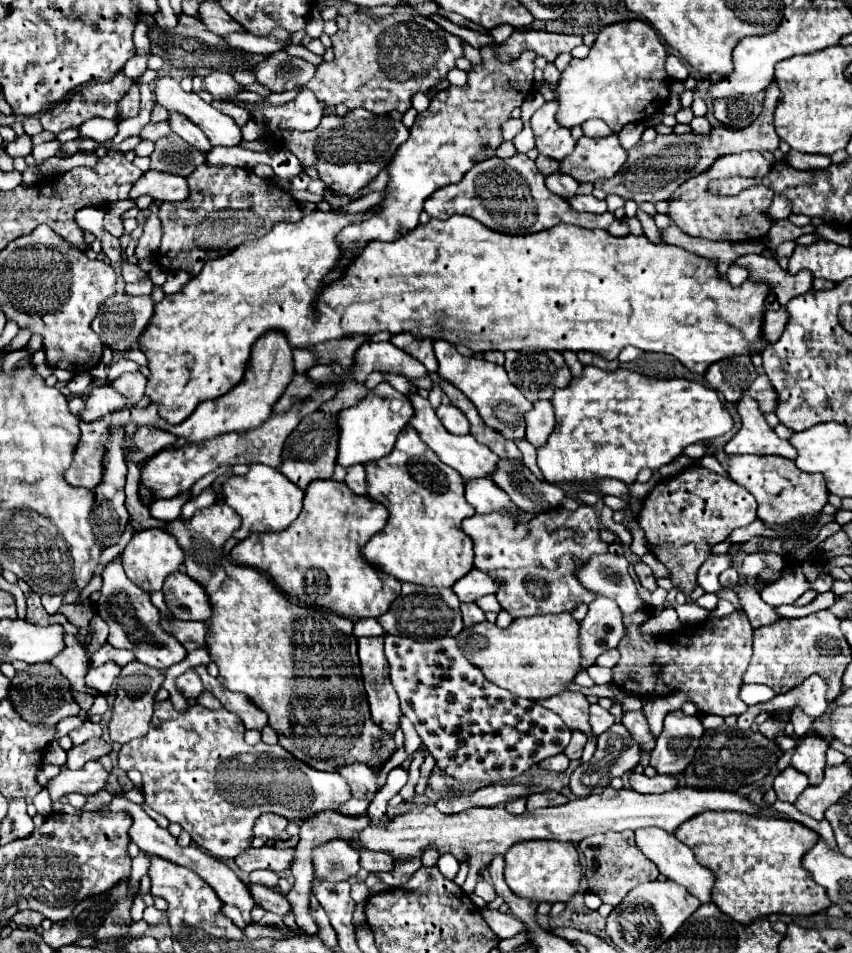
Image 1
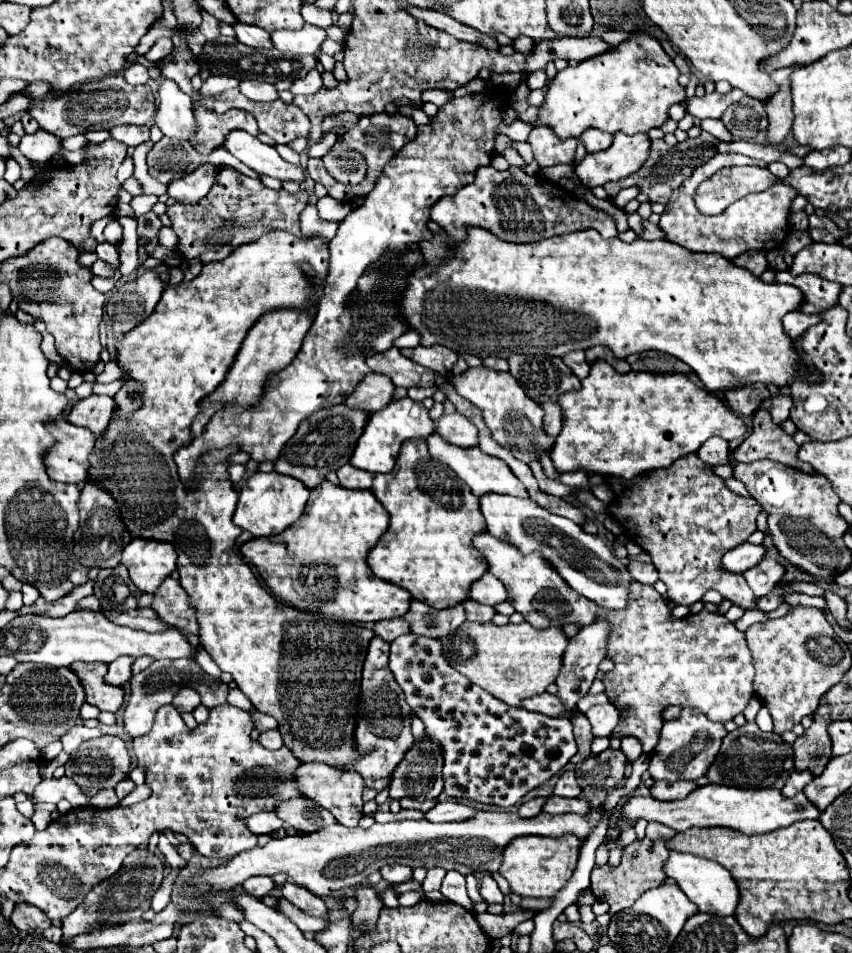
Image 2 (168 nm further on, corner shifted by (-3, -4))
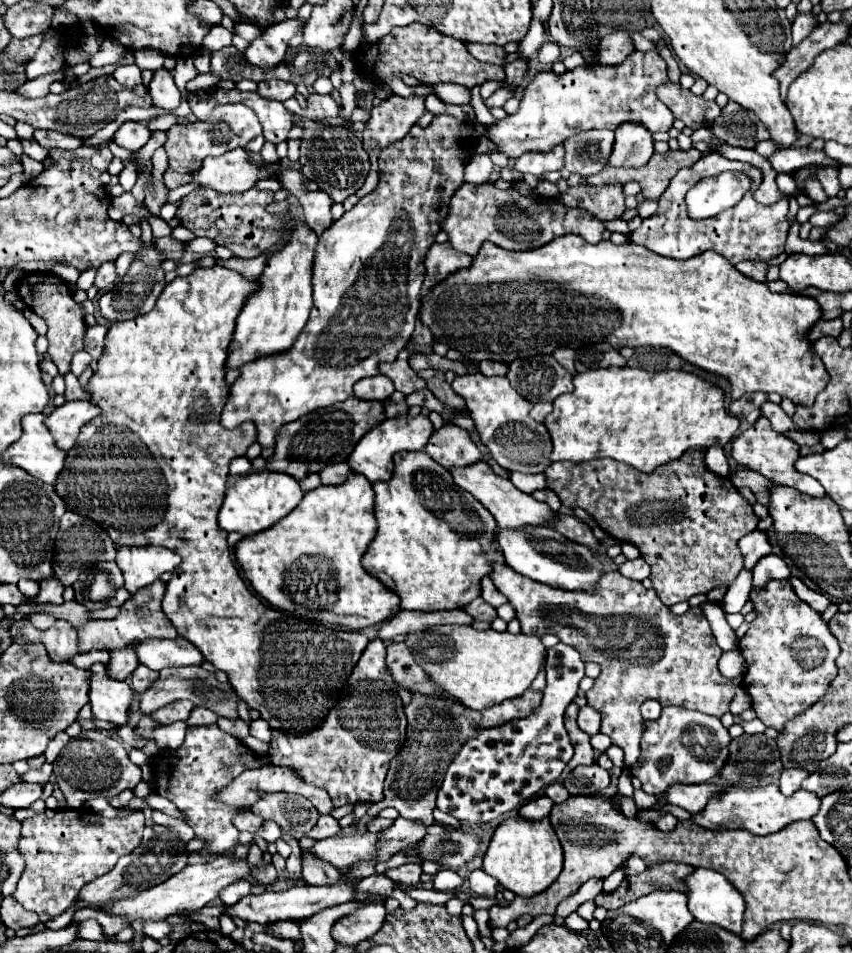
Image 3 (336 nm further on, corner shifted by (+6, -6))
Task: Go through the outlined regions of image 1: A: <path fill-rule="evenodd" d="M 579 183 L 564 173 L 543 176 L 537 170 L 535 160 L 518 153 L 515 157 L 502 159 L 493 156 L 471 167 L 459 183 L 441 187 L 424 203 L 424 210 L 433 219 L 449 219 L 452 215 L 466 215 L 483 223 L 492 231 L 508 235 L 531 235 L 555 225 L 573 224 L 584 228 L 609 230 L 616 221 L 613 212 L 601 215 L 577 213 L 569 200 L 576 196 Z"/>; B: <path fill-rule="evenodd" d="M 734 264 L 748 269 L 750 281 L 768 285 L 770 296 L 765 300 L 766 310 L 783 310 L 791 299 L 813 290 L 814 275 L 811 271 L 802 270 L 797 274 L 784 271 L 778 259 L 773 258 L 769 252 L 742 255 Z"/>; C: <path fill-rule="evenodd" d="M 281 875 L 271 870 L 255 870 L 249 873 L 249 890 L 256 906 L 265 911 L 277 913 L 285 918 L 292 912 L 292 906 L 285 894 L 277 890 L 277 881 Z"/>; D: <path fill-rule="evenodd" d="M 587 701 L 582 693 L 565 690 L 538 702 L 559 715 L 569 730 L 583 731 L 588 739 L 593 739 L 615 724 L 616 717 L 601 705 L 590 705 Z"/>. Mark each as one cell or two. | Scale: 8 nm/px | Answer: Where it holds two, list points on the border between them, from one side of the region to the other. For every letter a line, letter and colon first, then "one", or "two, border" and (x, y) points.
A: two, border (546, 176), (544, 183), (560, 197), (568, 200)
B: one
C: two, border (249, 885), (251, 883), (261, 884), (276, 889)
D: two, border (590, 705), (588, 724), (596, 735)

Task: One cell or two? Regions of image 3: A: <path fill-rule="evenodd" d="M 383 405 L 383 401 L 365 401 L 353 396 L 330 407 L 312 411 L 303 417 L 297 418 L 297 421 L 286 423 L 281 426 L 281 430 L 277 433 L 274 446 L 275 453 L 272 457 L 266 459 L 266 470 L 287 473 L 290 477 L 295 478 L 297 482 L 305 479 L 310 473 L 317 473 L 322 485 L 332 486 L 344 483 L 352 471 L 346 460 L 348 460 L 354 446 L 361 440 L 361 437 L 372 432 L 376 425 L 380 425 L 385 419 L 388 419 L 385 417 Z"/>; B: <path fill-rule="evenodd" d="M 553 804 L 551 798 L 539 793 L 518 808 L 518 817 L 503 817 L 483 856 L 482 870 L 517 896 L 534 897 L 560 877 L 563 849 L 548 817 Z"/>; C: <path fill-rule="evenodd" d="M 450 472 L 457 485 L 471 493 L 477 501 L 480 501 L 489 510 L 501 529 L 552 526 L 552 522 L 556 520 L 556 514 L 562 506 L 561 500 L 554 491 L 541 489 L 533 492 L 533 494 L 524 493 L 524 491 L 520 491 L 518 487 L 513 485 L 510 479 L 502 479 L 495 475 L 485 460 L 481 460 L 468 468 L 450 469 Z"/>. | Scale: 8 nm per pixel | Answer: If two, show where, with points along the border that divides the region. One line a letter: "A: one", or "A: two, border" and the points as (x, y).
A: two, border (345, 462), (340, 461), (327, 464), (318, 474)
B: two, border (519, 816), (531, 820), (547, 816)
C: two, border (532, 494), (534, 498), (544, 502), (556, 513)

